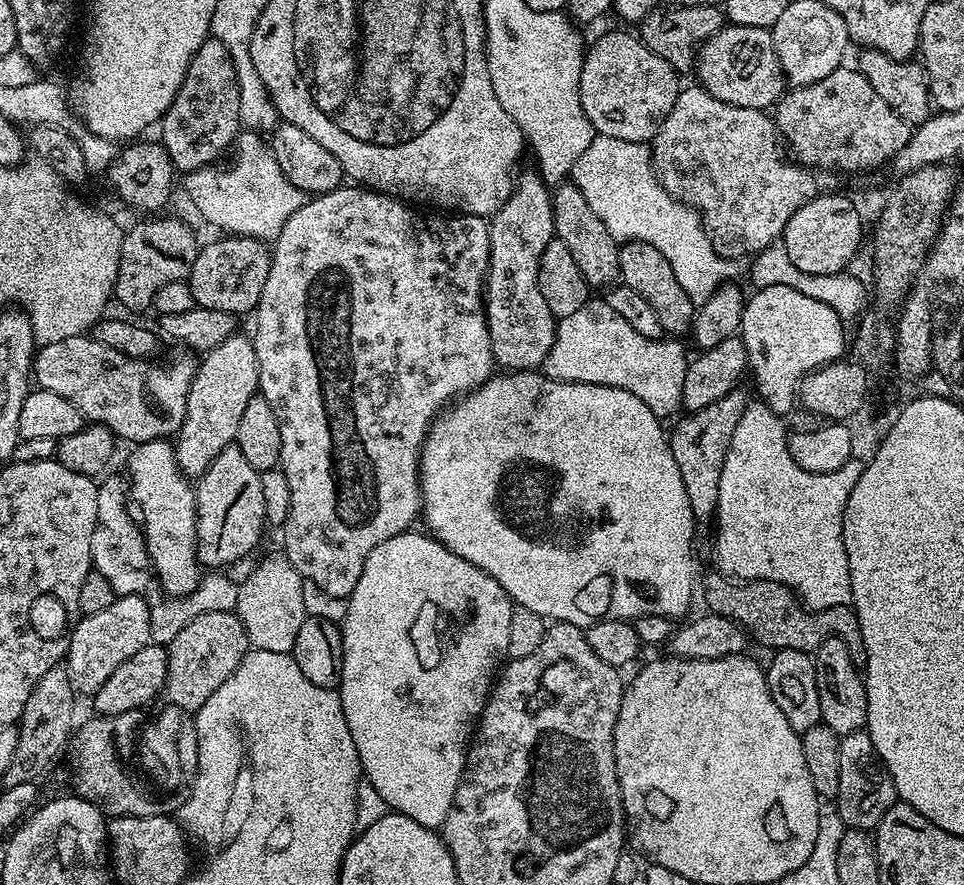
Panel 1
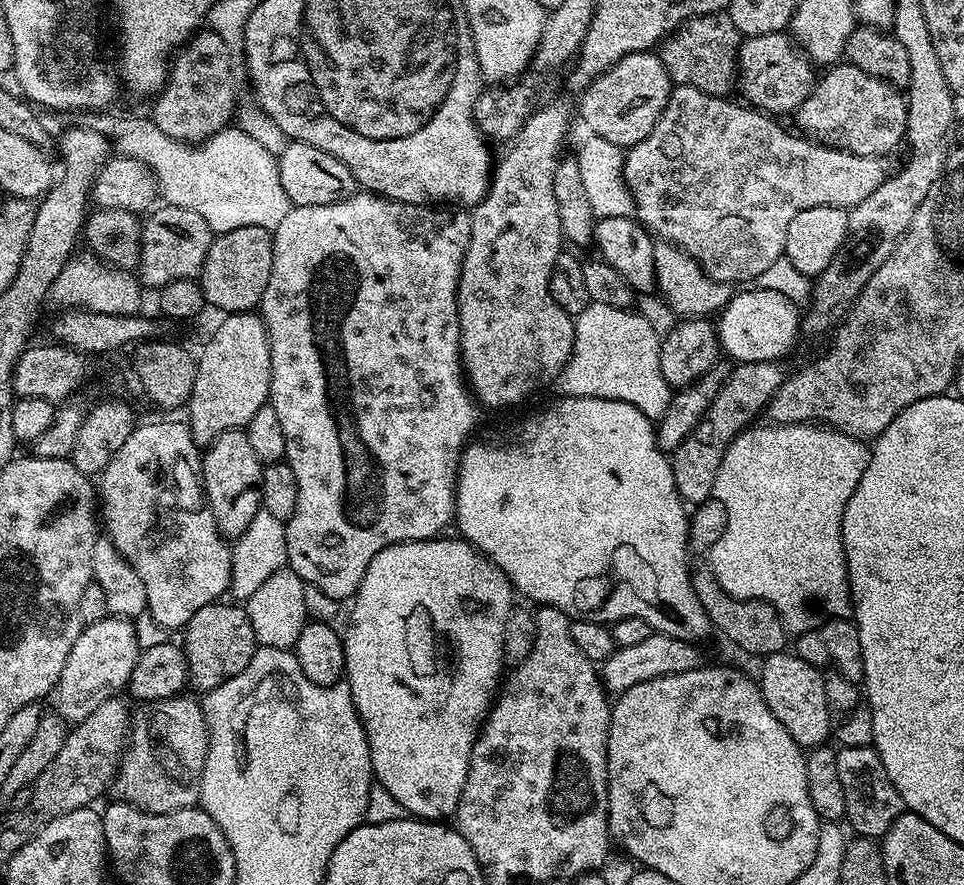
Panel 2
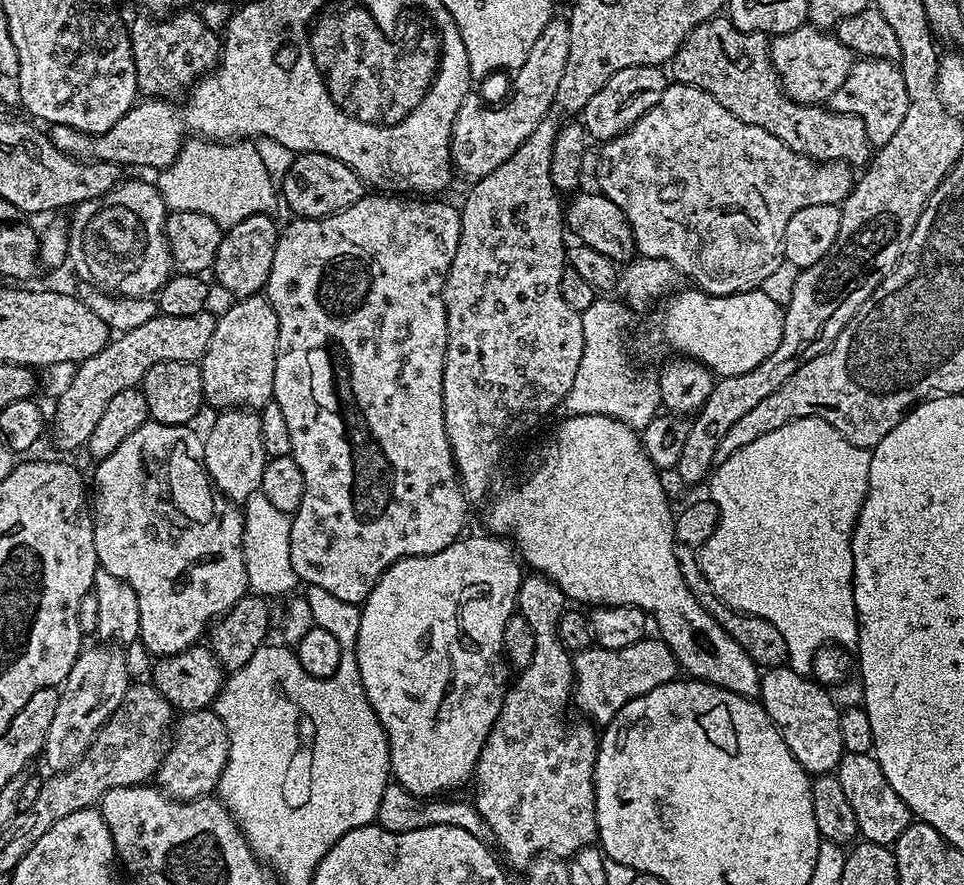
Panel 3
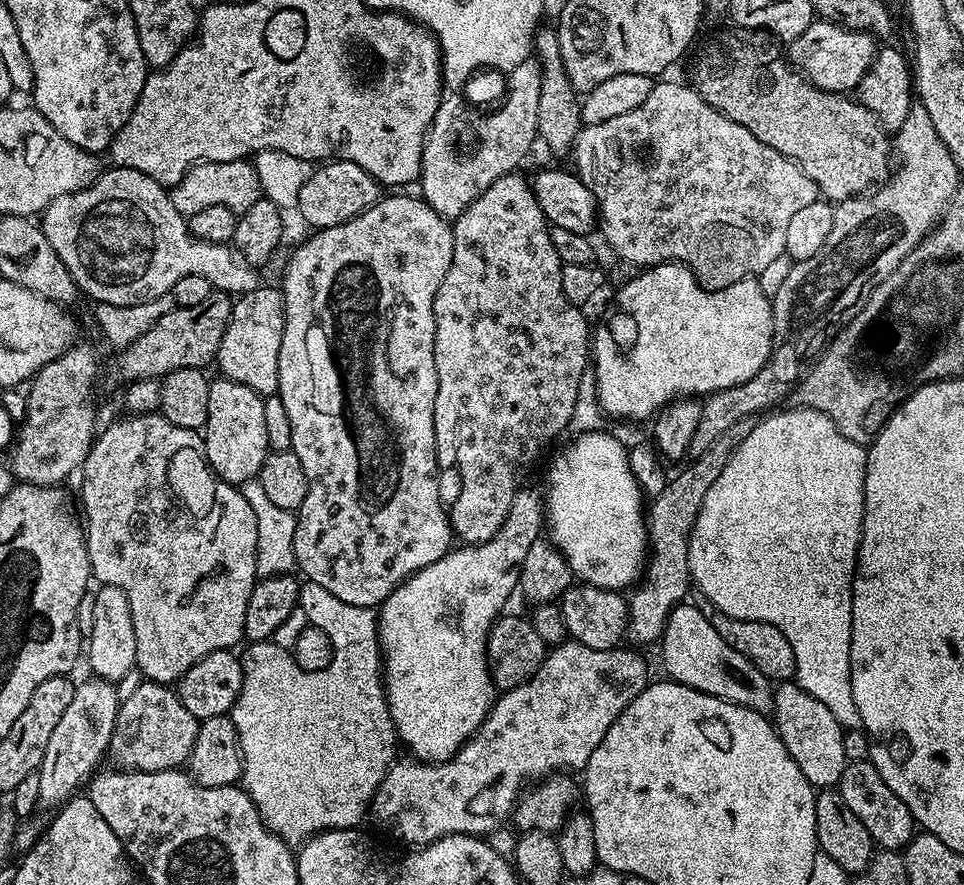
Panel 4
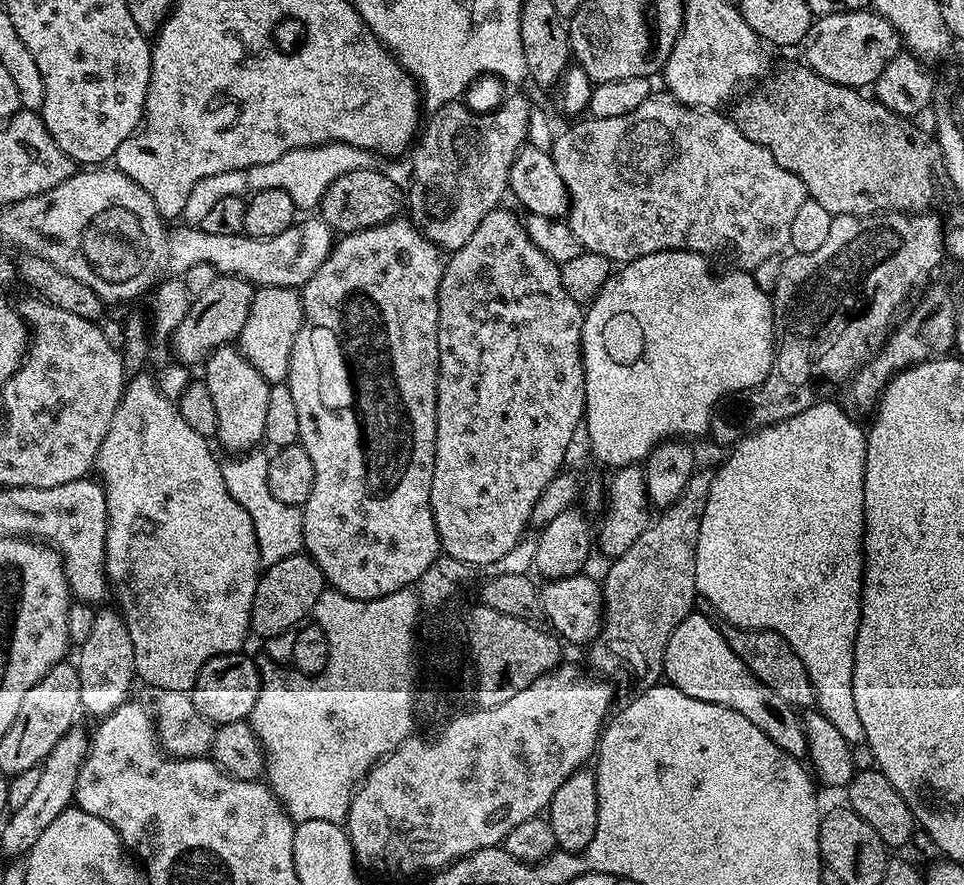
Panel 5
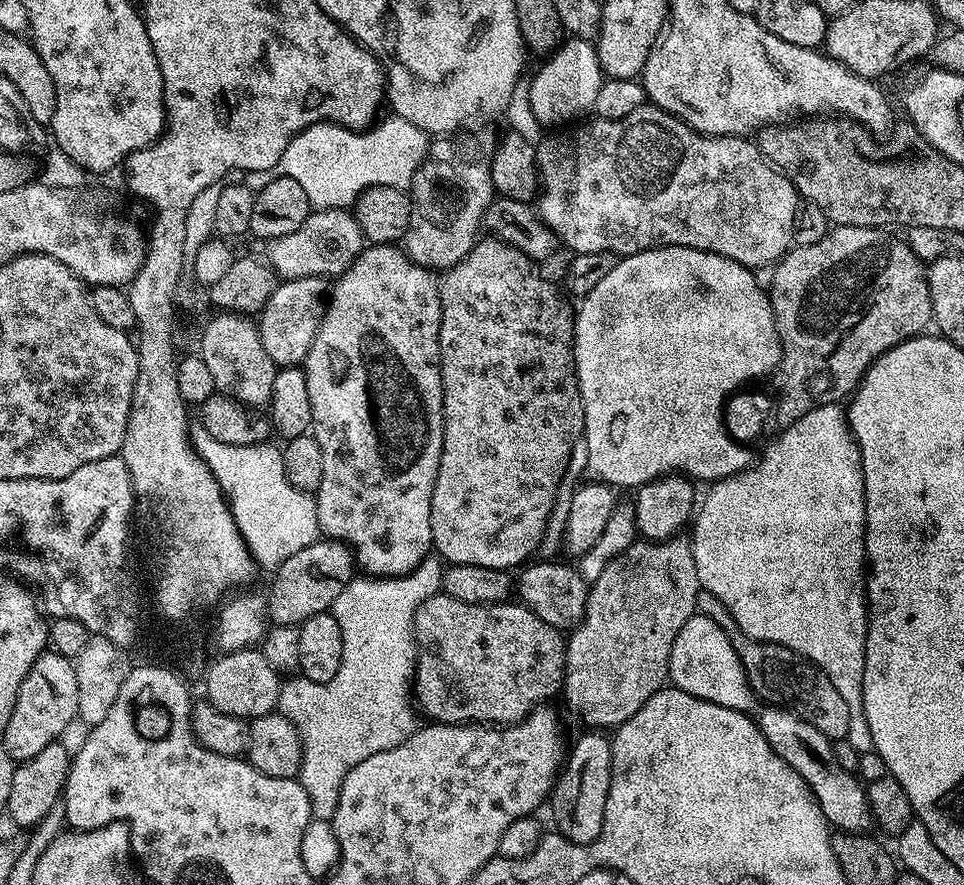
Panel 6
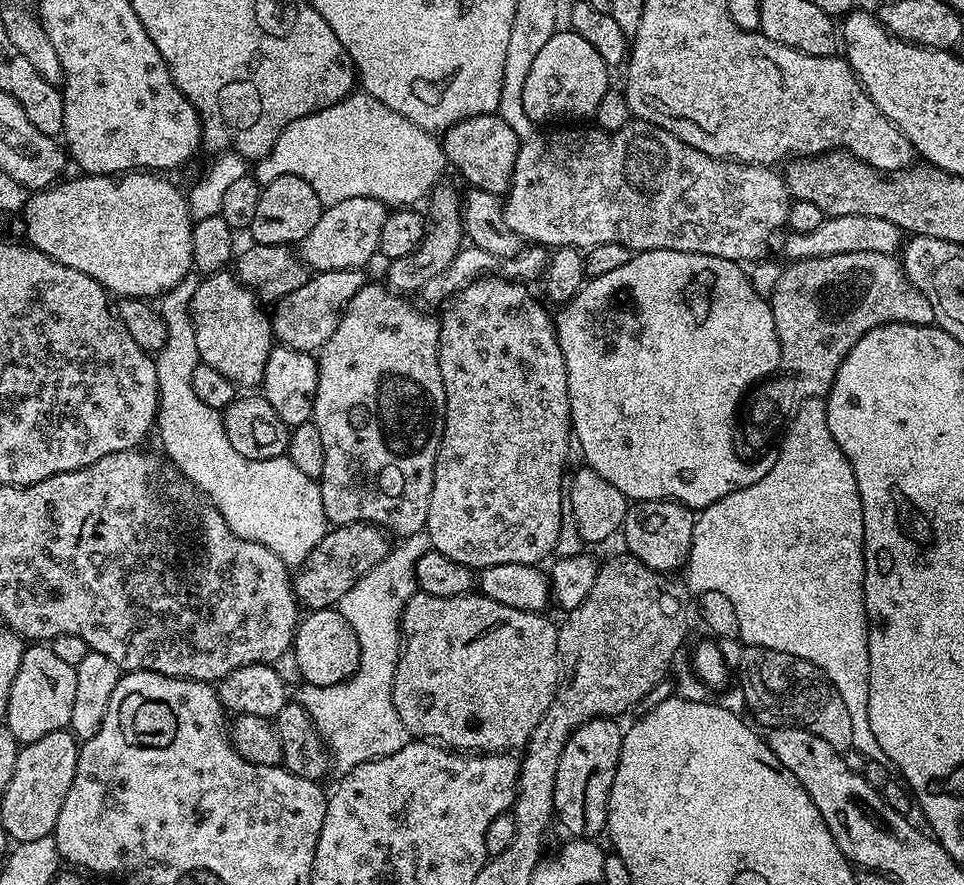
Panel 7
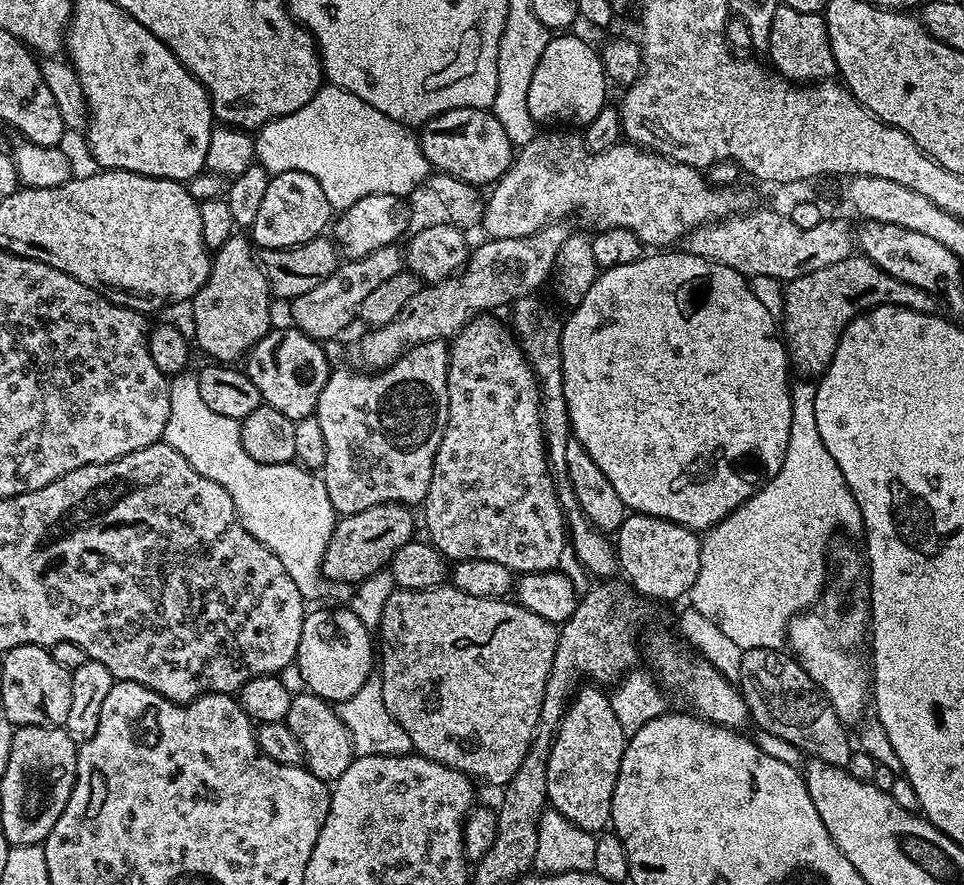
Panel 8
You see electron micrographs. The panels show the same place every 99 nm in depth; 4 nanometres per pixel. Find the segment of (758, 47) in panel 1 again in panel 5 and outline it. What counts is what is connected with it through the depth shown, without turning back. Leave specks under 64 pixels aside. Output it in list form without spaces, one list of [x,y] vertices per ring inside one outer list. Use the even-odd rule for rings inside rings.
[[[863,8],[853,12],[835,12],[813,19],[810,30],[804,35],[803,63],[835,84],[864,90],[875,85],[886,66],[902,50],[900,35],[885,16],[875,10]]]

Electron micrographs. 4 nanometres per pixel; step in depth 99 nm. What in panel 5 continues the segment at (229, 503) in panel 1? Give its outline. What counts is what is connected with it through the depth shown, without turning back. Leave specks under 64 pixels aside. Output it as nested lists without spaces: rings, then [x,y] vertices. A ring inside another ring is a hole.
[[[225,346],[216,348],[203,361],[204,376],[202,383],[210,390],[210,398],[214,402],[214,410],[218,410],[218,426],[215,439],[220,440],[224,448],[229,448],[232,454],[243,454],[257,447],[256,443],[264,440],[266,430],[266,410],[270,403],[272,385],[244,355],[239,347]]]

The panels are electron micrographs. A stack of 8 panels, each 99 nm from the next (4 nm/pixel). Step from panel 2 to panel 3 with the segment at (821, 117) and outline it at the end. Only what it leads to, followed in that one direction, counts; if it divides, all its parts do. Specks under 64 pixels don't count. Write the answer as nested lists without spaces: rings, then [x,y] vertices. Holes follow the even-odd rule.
[[[857,59],[852,65],[850,74],[838,90],[826,101],[827,107],[838,114],[850,114],[854,118],[862,118],[866,126],[868,143],[873,149],[881,148],[902,126],[902,118],[906,118],[906,78],[902,78],[899,63],[891,60]]]

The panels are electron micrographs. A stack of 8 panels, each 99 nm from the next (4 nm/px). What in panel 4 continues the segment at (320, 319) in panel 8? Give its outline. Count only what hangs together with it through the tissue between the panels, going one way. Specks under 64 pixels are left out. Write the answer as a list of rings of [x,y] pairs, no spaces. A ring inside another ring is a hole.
[[[261,286],[243,293],[233,303],[226,334],[214,361],[225,380],[248,384],[255,392],[267,398],[277,395],[278,350],[282,346],[284,329],[284,294],[279,287]]]

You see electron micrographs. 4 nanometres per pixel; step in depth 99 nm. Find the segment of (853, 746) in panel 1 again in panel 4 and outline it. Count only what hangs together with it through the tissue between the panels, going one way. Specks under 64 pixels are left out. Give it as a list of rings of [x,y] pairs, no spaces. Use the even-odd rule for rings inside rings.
[[[871,759],[845,763],[842,778],[838,785],[842,798],[846,798],[846,806],[859,820],[866,830],[870,830],[870,838],[877,849],[900,852],[908,847],[914,835],[914,821],[906,802],[882,782],[882,774],[872,765]]]

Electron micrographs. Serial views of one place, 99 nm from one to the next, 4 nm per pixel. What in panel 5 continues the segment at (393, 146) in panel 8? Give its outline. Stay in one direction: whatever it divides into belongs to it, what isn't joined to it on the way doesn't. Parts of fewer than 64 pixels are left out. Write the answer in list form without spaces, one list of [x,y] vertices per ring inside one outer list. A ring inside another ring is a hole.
[[[319,144],[316,148],[299,148],[282,154],[282,158],[274,158],[274,162],[266,162],[247,169],[248,187],[252,192],[286,190],[296,209],[316,210],[320,207],[320,199],[338,177],[347,172],[373,167],[372,160],[374,160],[373,153],[349,144]]]

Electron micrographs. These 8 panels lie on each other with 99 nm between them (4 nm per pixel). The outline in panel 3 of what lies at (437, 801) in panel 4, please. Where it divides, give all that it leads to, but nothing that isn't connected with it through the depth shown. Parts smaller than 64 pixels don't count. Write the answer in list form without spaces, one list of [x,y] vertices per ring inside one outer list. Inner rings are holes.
[[[645,638],[634,642],[634,646],[622,646],[622,650],[606,650],[593,646],[572,656],[572,675],[574,677],[572,700],[575,707],[576,704],[580,707],[580,712],[584,715],[581,717],[587,718],[593,725],[603,726],[616,717],[618,710],[622,710],[626,702],[634,702],[634,698],[642,694],[650,694],[654,686],[662,686],[666,682],[677,679],[680,671],[680,663],[676,661],[670,646],[666,646],[659,638]]]

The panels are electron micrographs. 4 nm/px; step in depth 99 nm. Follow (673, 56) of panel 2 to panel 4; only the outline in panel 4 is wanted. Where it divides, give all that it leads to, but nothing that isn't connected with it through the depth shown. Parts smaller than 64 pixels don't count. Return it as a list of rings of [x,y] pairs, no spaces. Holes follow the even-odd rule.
[[[737,27],[731,31],[722,33],[716,45],[696,64],[694,84],[706,103],[714,106],[714,110],[726,118],[738,122],[738,126],[746,126],[746,130],[750,130],[758,142],[766,142],[766,146],[794,161],[804,171],[806,178],[816,183],[817,193],[829,202],[865,195],[873,185],[889,175],[890,157],[894,152],[889,133],[859,99],[843,92],[824,92],[814,87],[789,64],[781,45],[769,32],[762,32],[759,28]]]

